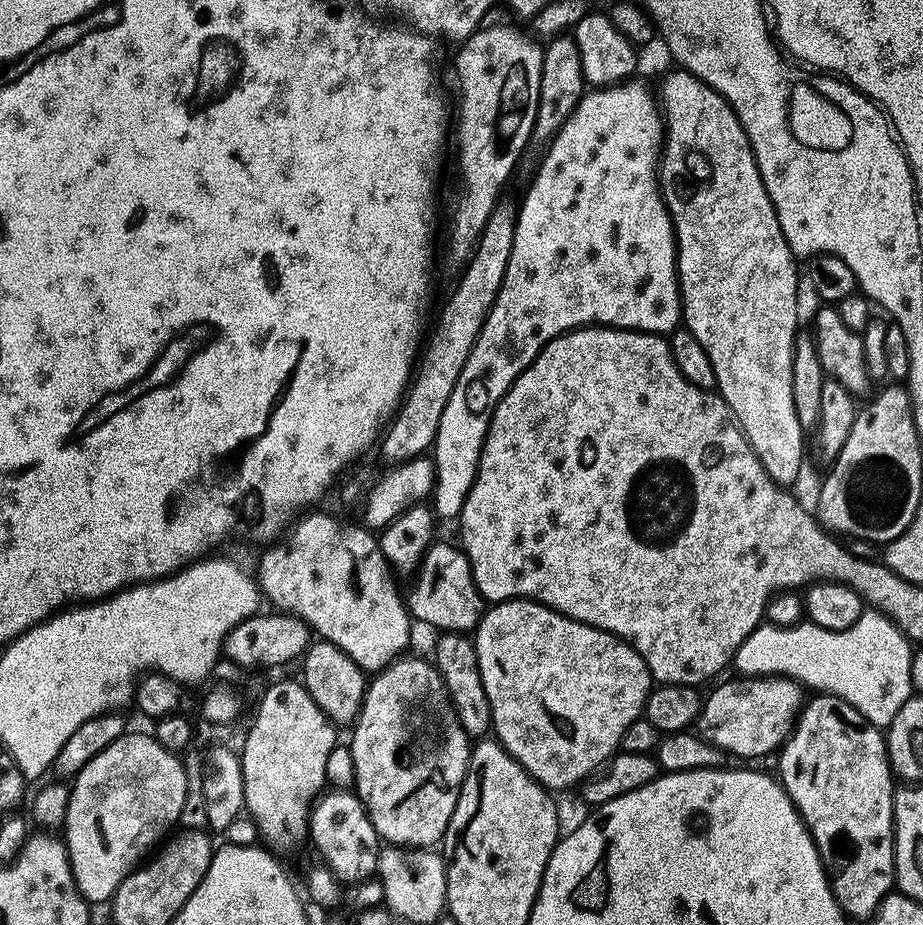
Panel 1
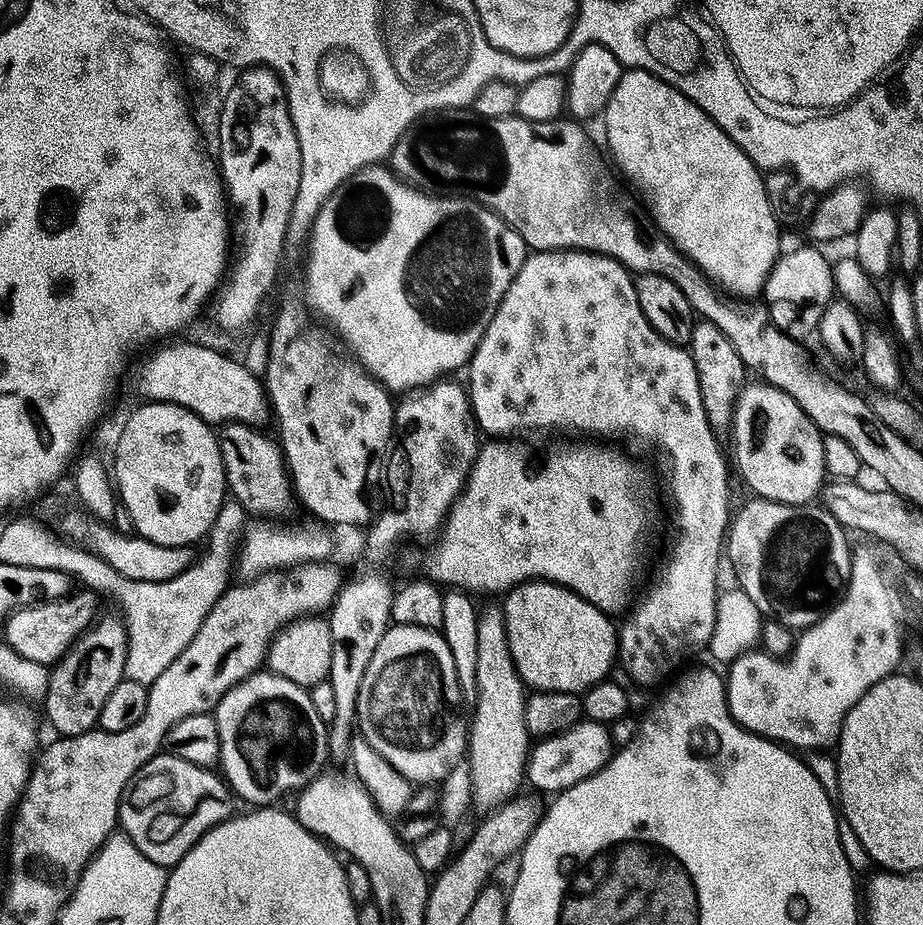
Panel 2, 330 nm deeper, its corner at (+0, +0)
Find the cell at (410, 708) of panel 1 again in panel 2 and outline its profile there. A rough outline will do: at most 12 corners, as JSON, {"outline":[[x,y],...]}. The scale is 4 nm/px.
{"outline":[[389,627],[356,723],[414,786],[465,759],[469,721],[437,629]]}

